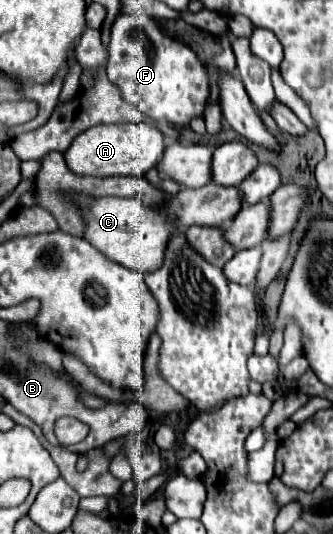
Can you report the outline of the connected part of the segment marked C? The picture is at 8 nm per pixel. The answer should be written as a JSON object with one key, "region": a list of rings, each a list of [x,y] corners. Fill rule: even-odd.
{"region":[[[215,182],[197,190],[185,188],[159,210],[143,206],[137,198],[99,198],[87,202],[83,200],[83,216],[87,222],[85,238],[113,262],[137,270],[139,274],[147,274],[161,266],[167,246],[165,242],[169,242],[173,232],[187,230],[191,224],[225,226],[237,216],[241,206],[243,200],[239,188],[217,186]]]}

